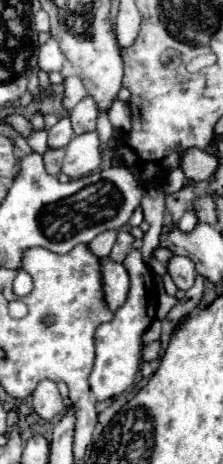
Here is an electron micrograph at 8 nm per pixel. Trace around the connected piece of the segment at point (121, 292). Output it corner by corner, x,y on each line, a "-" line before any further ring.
110,259
102,261
102,287
106,303
112,311
116,311
120,305
124,305
130,283
128,283
128,271
122,263
114,263

